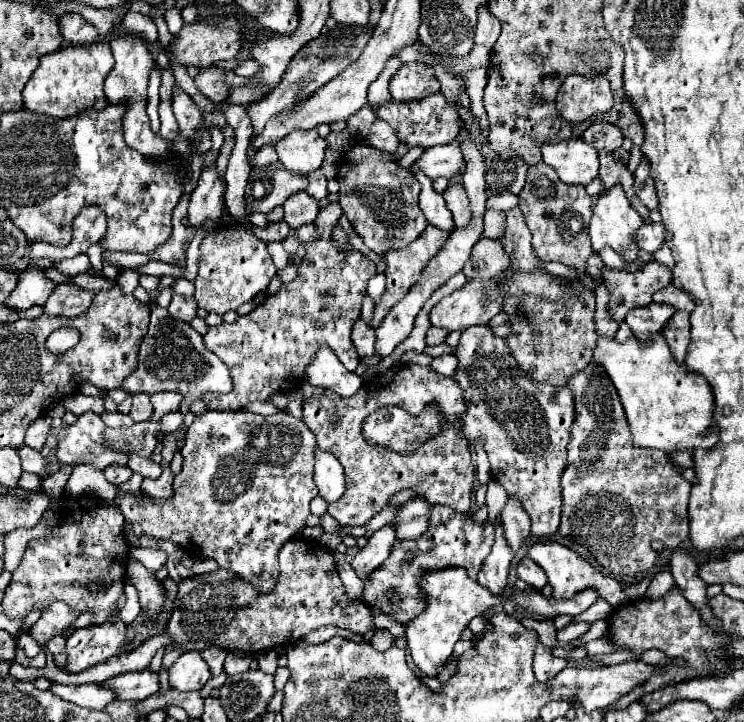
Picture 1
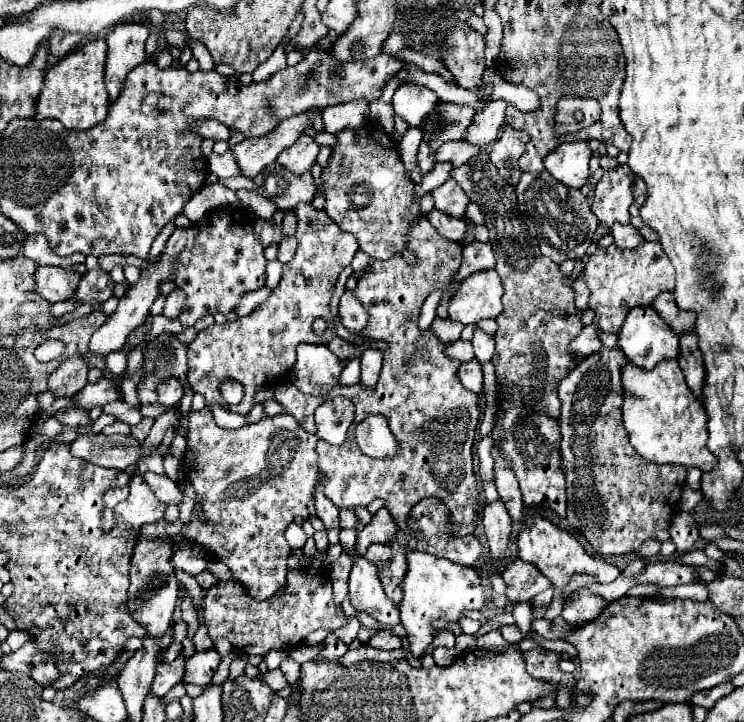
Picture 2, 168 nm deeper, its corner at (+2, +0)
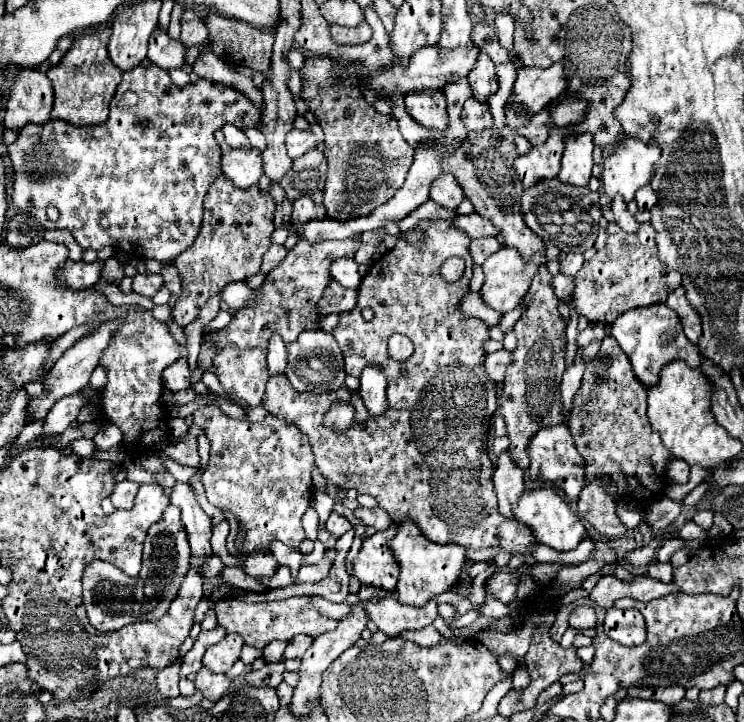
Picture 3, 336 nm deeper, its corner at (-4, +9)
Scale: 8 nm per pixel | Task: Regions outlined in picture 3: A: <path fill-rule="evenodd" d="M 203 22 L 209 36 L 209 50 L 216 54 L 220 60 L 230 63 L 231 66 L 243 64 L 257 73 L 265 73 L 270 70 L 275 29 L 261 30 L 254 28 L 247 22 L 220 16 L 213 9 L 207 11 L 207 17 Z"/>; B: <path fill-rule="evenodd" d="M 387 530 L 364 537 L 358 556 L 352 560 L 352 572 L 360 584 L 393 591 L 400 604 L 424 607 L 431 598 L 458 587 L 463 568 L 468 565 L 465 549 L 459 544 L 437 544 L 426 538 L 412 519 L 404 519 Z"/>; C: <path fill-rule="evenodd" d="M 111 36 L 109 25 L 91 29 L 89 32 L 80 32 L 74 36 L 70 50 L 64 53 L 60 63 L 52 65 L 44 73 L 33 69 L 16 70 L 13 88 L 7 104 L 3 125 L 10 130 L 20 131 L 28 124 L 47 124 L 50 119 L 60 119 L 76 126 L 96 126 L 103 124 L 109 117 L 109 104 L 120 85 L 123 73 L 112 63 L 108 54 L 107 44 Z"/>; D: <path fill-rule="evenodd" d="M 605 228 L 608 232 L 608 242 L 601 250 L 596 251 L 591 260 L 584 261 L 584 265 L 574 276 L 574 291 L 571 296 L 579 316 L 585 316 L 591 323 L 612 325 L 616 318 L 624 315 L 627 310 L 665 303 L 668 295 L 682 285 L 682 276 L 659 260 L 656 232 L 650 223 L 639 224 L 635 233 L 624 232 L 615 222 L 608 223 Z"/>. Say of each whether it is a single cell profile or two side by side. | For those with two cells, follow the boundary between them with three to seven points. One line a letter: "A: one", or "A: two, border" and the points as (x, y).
A: one
B: two, border (396, 530), (388, 543), (388, 547), (398, 567), (394, 591)
C: two, border (44, 73), (51, 83), (53, 93), (52, 107), (49, 113), (51, 118)
D: one

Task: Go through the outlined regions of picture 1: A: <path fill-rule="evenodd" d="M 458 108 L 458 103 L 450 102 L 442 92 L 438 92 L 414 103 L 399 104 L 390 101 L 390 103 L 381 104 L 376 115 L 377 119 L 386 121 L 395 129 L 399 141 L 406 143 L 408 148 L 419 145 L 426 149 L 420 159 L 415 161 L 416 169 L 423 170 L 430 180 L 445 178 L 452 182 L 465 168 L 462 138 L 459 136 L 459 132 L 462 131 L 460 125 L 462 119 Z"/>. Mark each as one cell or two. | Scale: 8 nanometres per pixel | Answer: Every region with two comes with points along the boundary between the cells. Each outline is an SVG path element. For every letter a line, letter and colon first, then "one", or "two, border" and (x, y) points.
A: two, border (458, 136), (448, 144), (440, 144), (426, 149)

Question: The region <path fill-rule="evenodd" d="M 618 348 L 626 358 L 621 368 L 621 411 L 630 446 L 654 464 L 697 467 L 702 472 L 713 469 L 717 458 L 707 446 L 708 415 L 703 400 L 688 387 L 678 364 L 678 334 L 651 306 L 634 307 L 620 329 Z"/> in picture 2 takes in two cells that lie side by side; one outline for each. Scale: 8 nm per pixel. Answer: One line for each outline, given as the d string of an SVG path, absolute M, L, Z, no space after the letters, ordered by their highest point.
M639 306L630 310L622 324L618 348L625 353L625 358L635 363L636 366L650 370L660 361L678 359L679 336L651 306Z
M626 358L621 368L623 402L621 405L624 430L630 446L645 461L654 464L697 467L708 472L717 465L717 458L709 451L707 441L708 415L703 400L686 384L682 368L676 359L666 359L652 369L642 369Z

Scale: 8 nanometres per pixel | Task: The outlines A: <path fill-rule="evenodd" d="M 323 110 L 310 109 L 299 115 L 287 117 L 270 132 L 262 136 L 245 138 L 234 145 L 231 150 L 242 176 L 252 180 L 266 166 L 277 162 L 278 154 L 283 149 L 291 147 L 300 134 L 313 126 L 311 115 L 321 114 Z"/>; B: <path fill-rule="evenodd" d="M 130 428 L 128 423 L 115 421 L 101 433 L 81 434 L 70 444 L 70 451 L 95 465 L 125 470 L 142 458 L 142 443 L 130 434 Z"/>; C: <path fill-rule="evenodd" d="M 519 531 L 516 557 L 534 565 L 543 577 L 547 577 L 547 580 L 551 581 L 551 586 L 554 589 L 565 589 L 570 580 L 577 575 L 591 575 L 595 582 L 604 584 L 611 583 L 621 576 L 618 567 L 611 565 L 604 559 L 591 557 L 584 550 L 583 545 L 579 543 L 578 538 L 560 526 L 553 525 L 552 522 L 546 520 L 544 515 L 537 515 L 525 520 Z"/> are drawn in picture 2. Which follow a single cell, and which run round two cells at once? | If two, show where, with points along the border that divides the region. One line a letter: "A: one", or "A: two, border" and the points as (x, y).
A: one
B: two, border (101, 433), (103, 432), (108, 435), (114, 433), (129, 434)
C: one

